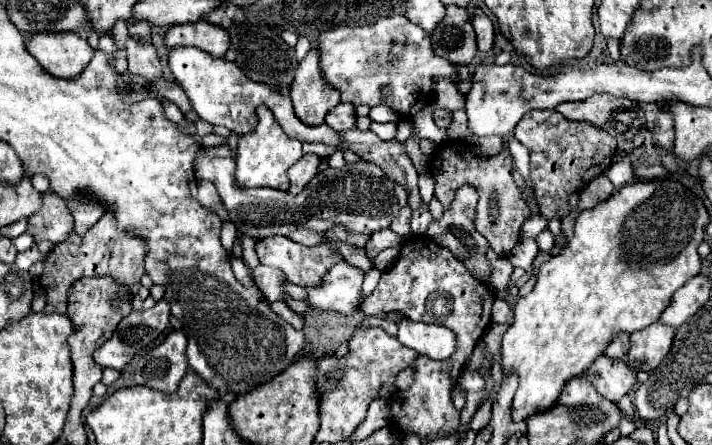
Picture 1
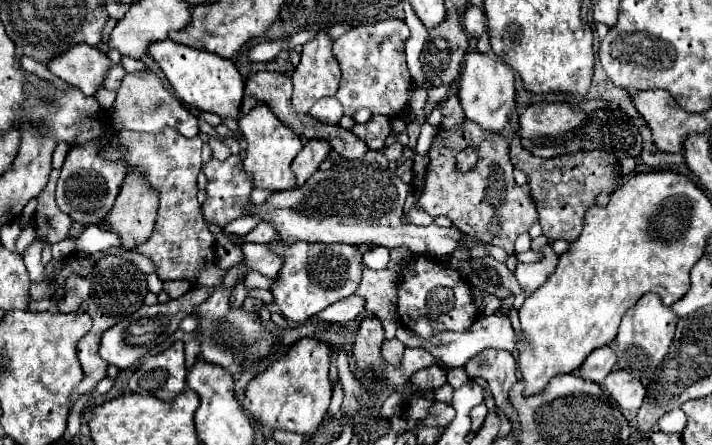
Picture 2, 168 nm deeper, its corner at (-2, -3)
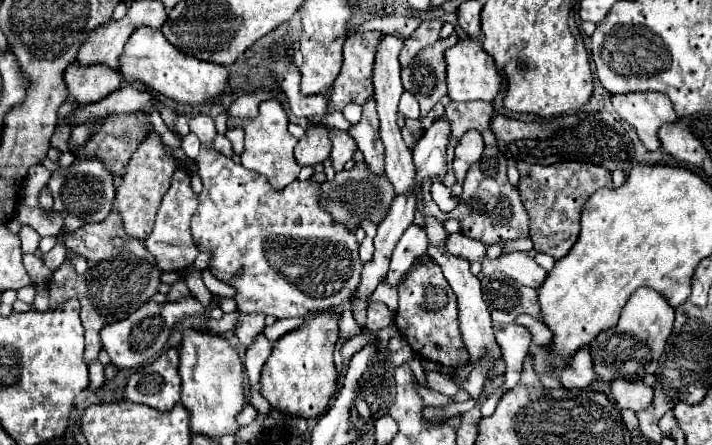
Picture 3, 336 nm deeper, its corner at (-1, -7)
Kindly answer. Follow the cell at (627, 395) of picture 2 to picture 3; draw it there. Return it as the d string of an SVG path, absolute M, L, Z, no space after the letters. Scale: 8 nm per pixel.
M613 379L611 381L611 397L615 399L617 407L643 411L653 401L653 389L643 381L627 381L627 379Z

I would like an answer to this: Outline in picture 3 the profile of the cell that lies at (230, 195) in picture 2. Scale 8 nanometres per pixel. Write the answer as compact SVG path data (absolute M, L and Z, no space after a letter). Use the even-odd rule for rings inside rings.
M195 115L189 122L190 131L201 143L197 157L199 177L203 191L199 195L199 207L191 217L191 233L201 249L209 249L213 259L209 263L211 273L233 287L237 287L237 305L243 313L267 313L277 319L307 317L321 313L349 301L359 287L359 275L363 263L359 259L359 243L351 231L341 223L335 223L327 211L319 207L319 183L293 181L283 191L269 187L265 175L245 169L241 163L215 151L213 142L217 134L215 121L209 115ZM243 269L243 275L237 271Z

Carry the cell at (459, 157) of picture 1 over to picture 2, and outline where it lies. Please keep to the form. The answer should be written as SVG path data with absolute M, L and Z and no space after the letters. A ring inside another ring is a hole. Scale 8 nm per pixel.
M464 119L462 125L446 129L440 127L432 139L430 165L426 169L426 181L416 205L432 217L446 215L466 235L478 237L484 243L502 247L506 253L514 253L514 241L520 233L528 231L538 221L538 211L530 195L516 185L512 177L514 165L508 157L508 141L500 133L480 129L478 123ZM464 147L476 147L480 159L474 169L462 173L456 169L456 155ZM488 187L488 201L486 201Z

